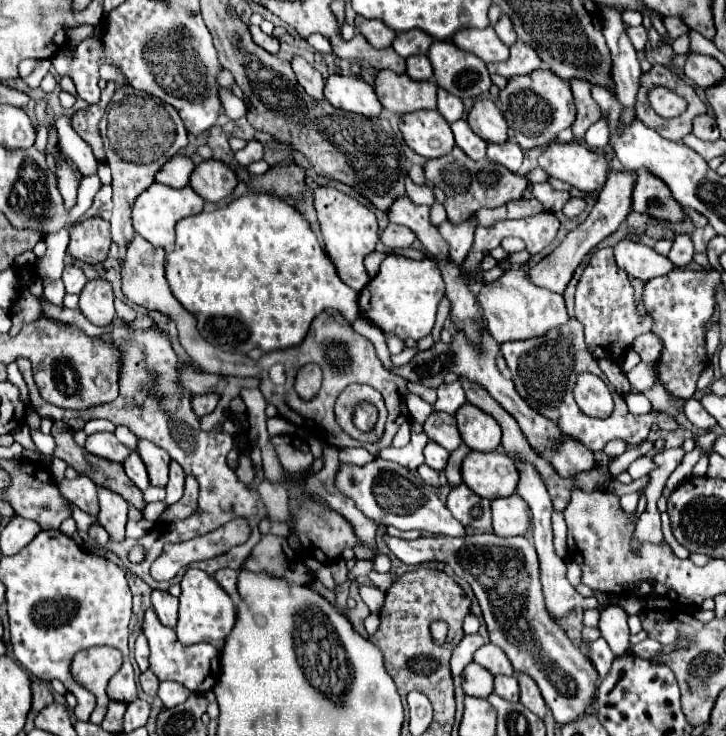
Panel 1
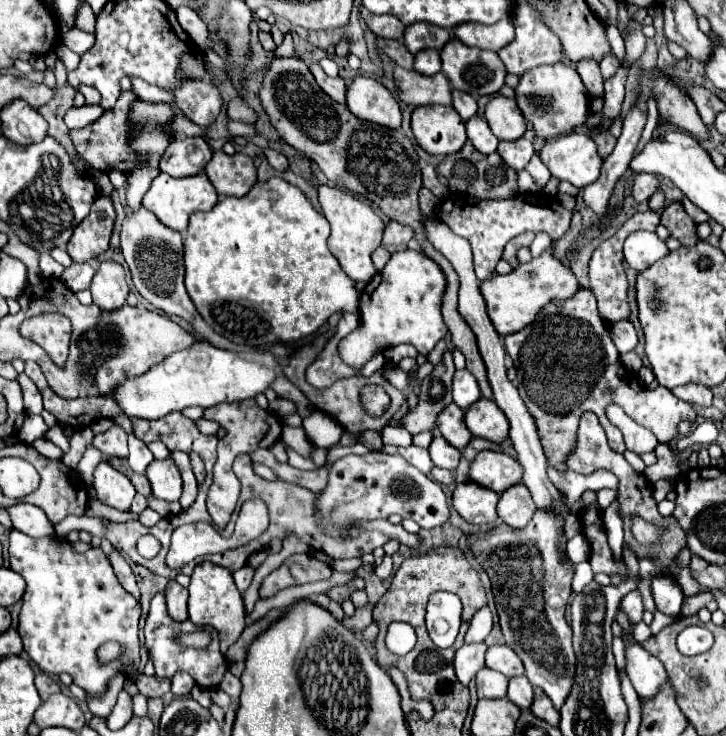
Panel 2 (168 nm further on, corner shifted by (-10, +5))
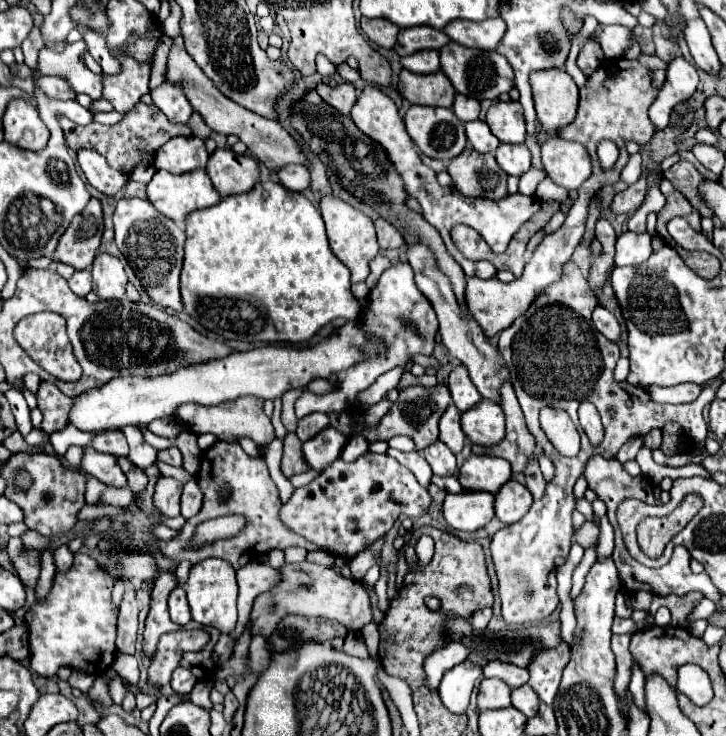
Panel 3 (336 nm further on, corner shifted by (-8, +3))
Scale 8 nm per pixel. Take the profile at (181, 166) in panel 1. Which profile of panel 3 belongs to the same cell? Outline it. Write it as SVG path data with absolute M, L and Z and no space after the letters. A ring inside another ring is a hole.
M197 136L193 138L173 138L157 150L155 158L155 168L157 170L167 170L171 174L185 174L193 172L197 168L207 166L207 150L205 142Z

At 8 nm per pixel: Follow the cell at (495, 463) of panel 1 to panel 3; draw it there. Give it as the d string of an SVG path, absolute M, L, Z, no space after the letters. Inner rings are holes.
M471 454L459 470L459 482L465 490L485 490L497 494L511 480L511 466L503 458Z

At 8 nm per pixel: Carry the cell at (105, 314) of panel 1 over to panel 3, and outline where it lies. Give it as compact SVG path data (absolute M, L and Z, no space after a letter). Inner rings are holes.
M97 254L93 260L93 292L101 300L121 300L125 296L127 276L119 258Z

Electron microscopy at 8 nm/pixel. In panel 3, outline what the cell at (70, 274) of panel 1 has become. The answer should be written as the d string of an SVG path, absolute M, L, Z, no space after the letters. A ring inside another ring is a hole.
M75 270L75 274L69 278L69 288L77 296L87 296L91 292L91 270Z

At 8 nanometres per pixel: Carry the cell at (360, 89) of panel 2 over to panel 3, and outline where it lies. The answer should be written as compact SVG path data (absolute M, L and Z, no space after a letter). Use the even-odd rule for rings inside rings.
M367 84L363 88L363 92L359 94L353 110L351 110L351 120L357 124L357 128L361 132L365 132L369 138L373 138L375 142L379 142L387 154L393 158L393 164L397 166L397 172L401 174L401 178L405 178L405 186L409 190L409 194L413 198L419 200L421 208L423 208L423 218L429 220L431 226L435 226L449 250L449 254L461 264L463 272L469 276L469 278L481 278L481 280L487 280L487 278L493 278L495 276L495 266L489 262L489 260L469 260L465 258L457 246L453 244L451 240L451 230L455 224L465 224L465 226L471 226L473 230L477 230L483 240L489 244L489 248L495 252L495 254L501 254L507 244L511 242L511 238L515 236L515 232L535 214L541 210L541 200L537 196L523 196L523 194L511 194L503 200L489 200L489 198L467 198L463 196L461 192L457 192L453 186L439 186L437 184L437 178L435 178L435 172L431 168L427 168L421 158L419 158L419 152L415 152L415 146L409 138L409 134L405 132L405 124L403 124L403 118L399 116L399 108L397 104L385 94L381 92L377 86L373 84Z

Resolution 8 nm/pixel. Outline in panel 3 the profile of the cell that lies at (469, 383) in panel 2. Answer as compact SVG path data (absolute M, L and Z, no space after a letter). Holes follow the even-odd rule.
M465 366L453 368L453 372L449 374L449 390L451 390L451 396L453 396L453 404L457 406L459 412L469 410L471 406L475 406L481 400L481 394L473 386Z

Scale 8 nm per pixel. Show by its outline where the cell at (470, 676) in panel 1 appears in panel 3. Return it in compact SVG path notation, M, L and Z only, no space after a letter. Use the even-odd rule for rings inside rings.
M483 678L479 684L477 706L479 706L479 710L505 708L511 704L509 694L511 694L511 688L505 682L501 682L497 678Z

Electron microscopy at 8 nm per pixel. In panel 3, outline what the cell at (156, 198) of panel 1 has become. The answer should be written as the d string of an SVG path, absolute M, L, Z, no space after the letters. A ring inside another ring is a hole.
M157 170L155 176L151 178L151 182L147 184L147 200L153 204L153 208L157 212L167 216L169 220L185 222L189 212L211 208L211 206L219 204L221 196L217 194L213 184L209 182L209 176L205 174L205 170L193 170L193 172L187 172L183 176L173 176L165 170Z

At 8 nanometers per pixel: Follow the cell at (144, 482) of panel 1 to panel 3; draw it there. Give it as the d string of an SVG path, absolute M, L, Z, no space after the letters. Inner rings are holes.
M125 426L123 434L129 442L129 456L127 458L141 470L153 466L157 460L157 450L143 440L139 428L137 426Z

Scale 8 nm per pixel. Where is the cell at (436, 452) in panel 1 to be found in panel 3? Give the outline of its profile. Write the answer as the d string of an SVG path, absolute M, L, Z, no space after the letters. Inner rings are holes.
M433 442L431 446L427 446L423 452L425 460L429 462L429 466L433 468L433 472L437 476L451 476L457 472L457 464L455 464L455 454L441 442Z

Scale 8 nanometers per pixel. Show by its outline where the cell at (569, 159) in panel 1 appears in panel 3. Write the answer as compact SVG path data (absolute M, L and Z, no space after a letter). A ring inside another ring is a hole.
M559 136L541 144L541 162L547 176L567 190L577 190L591 176L591 156L585 146Z

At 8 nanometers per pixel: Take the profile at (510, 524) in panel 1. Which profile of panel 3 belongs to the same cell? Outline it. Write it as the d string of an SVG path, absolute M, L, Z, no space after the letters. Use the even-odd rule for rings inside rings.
M509 480L495 496L495 516L503 524L519 522L531 508L531 494L519 480Z

